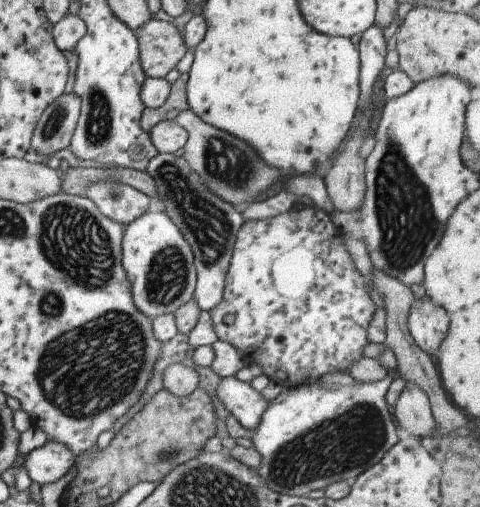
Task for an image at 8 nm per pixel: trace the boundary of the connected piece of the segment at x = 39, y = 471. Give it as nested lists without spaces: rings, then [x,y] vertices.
[[[48,440],[42,447],[32,450],[25,458],[25,464],[33,482],[48,484],[56,482],[75,466],[77,456],[63,442]]]

